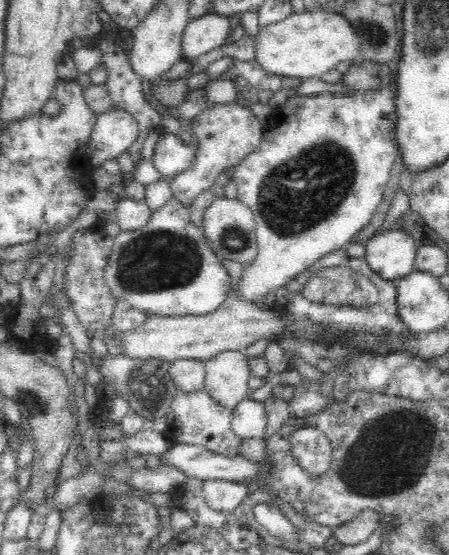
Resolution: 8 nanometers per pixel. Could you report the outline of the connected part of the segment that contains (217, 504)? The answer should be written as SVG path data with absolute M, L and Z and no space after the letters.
M204 480L202 491L209 508L220 512L231 512L237 508L248 493L248 483L234 480Z

